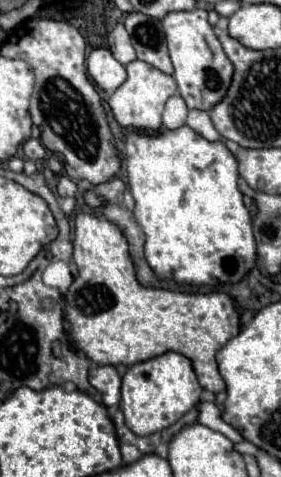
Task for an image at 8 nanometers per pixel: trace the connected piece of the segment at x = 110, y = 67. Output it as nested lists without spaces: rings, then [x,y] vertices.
[[[100,47],[100,49],[92,49],[92,53],[88,55],[88,73],[94,79],[94,83],[104,89],[106,93],[116,91],[124,81],[126,81],[126,67],[122,63],[118,63],[114,59],[114,55]]]

